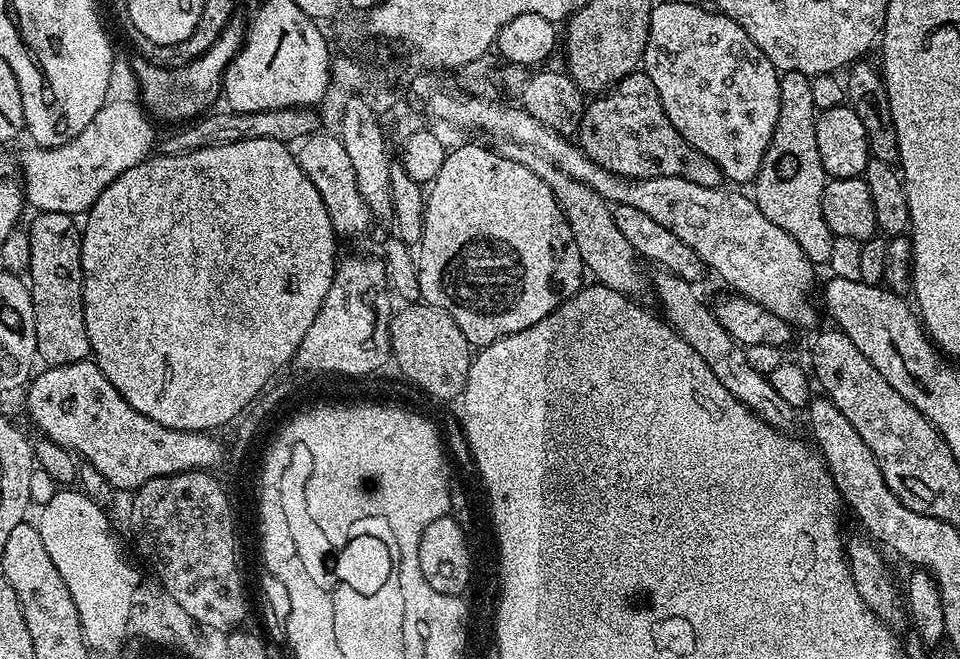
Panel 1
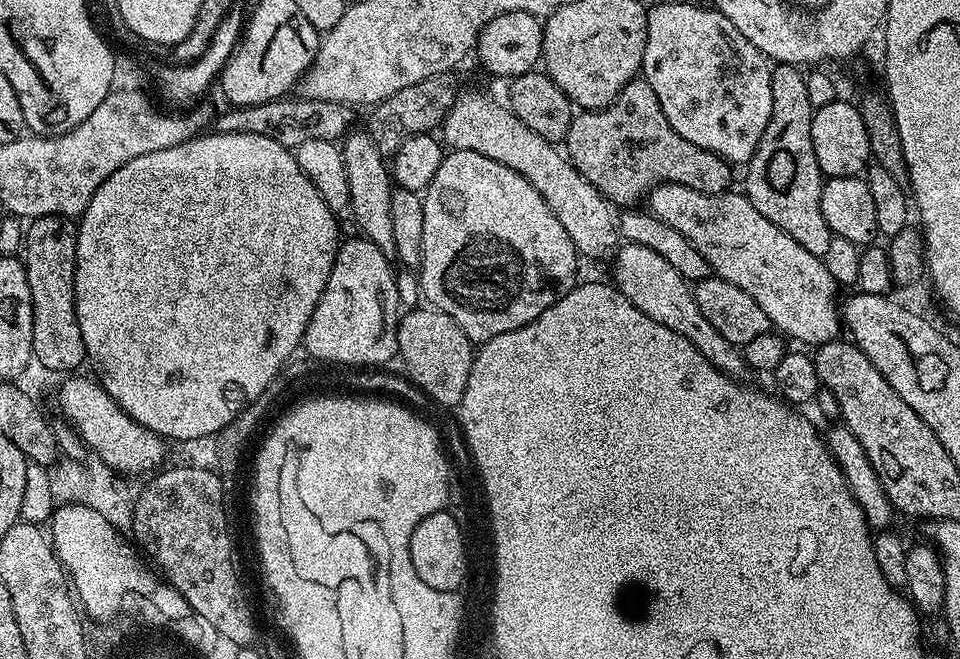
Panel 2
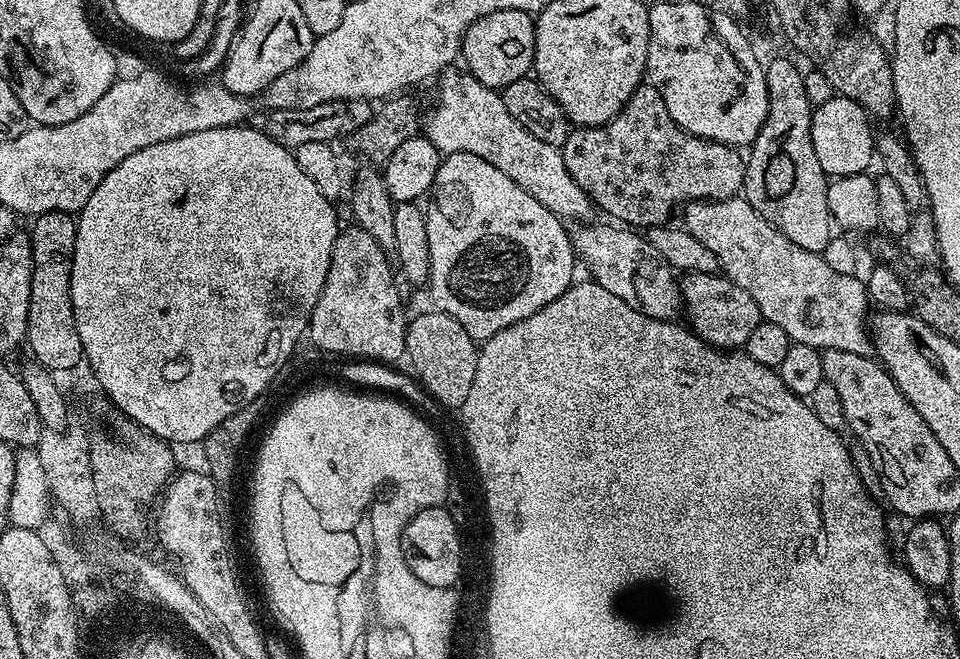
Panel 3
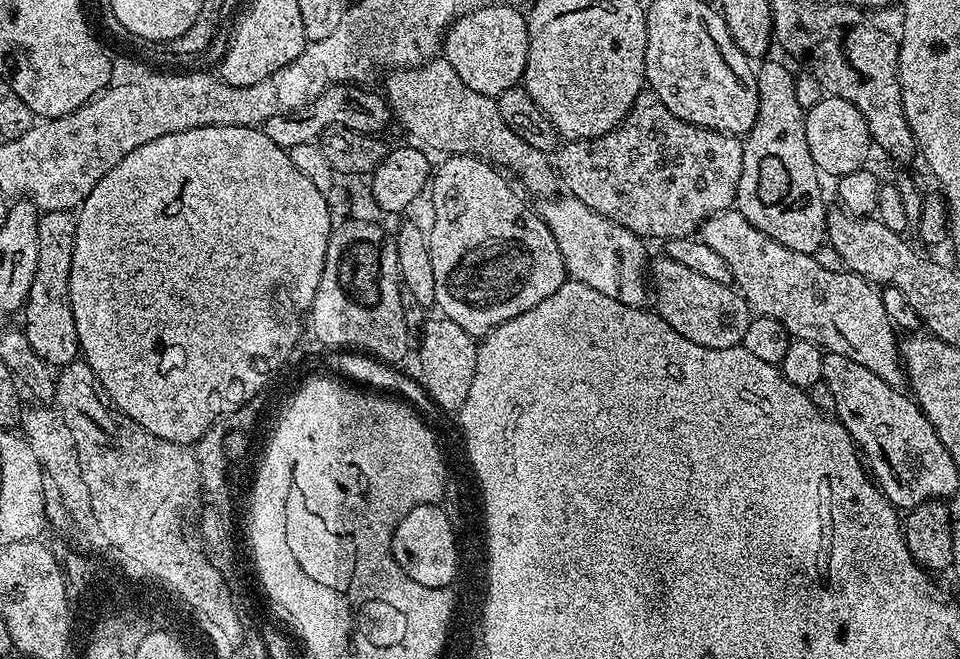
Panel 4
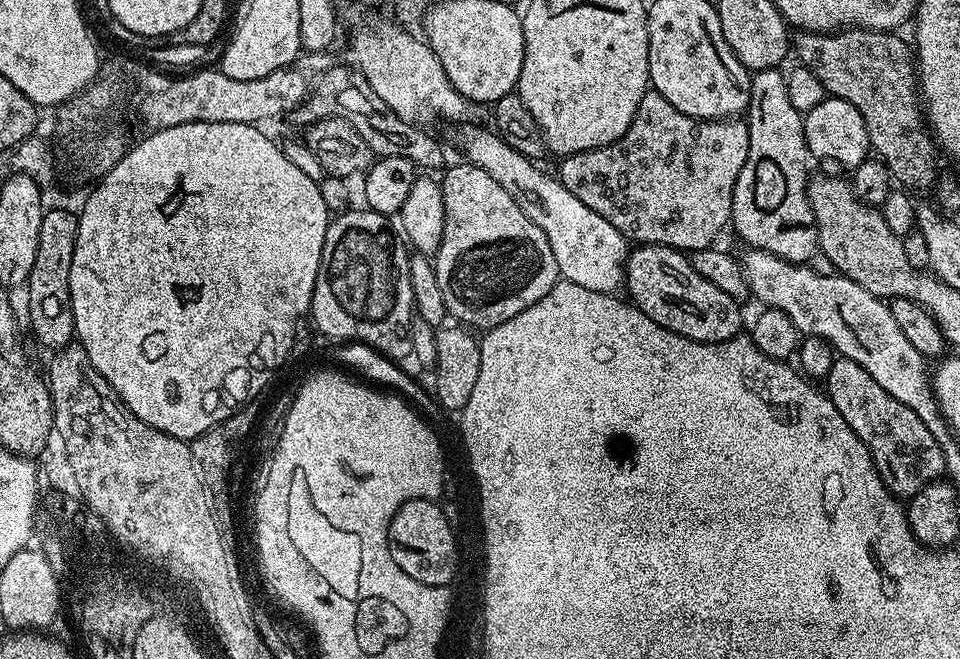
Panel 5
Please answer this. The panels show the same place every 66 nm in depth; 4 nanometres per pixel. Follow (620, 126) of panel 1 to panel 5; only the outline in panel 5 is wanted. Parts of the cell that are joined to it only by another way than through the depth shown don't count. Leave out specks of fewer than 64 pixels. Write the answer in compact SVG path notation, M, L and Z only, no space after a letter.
M649 90L642 98L642 102L638 102L638 110L634 114L634 122L630 122L630 130L626 130L626 134L622 134L618 142L563 157L559 161L558 179L562 182L562 186L566 186L566 190L570 190L570 194L574 194L574 198L578 198L578 202L586 202L586 206L590 206L594 214L602 214L602 218L606 218L606 222L610 222L614 230L621 232L625 238L631 238L633 241L636 239L637 245L664 245L679 252L691 254L703 248L713 247L717 243L716 235L723 228L729 227L732 218L734 186L738 182L738 174L742 174L742 166L746 166L746 154L749 150L748 125L743 119L696 120L693 116L682 114L682 110L674 110L674 106L670 106L670 102L662 98L662 94Z

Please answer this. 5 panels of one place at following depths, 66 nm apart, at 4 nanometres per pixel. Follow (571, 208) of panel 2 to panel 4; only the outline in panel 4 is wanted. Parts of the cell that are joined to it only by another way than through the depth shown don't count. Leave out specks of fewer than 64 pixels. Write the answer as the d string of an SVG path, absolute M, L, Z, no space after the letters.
M433 58L415 68L397 68L389 71L383 80L382 92L395 123L400 123L417 145L433 153L479 156L513 177L519 176L525 188L540 198L551 197L557 191L558 174L547 153L518 138L502 121L495 99L470 90L448 60Z

